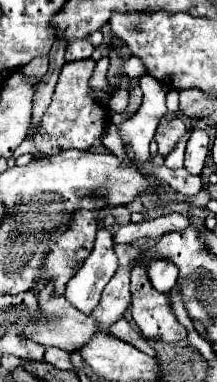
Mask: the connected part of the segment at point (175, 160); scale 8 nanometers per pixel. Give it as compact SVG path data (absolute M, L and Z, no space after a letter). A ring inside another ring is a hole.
M186 119L186 123L190 123L190 127L186 127L186 133L180 137L180 141L176 143L176 147L174 147L174 149L170 151L170 155L166 157L166 161L164 161L166 167L178 169L178 167L184 165L184 147L186 147L186 143L188 143L188 137L190 137L190 133L192 133L192 125L194 125L196 121L198 121L198 119Z

